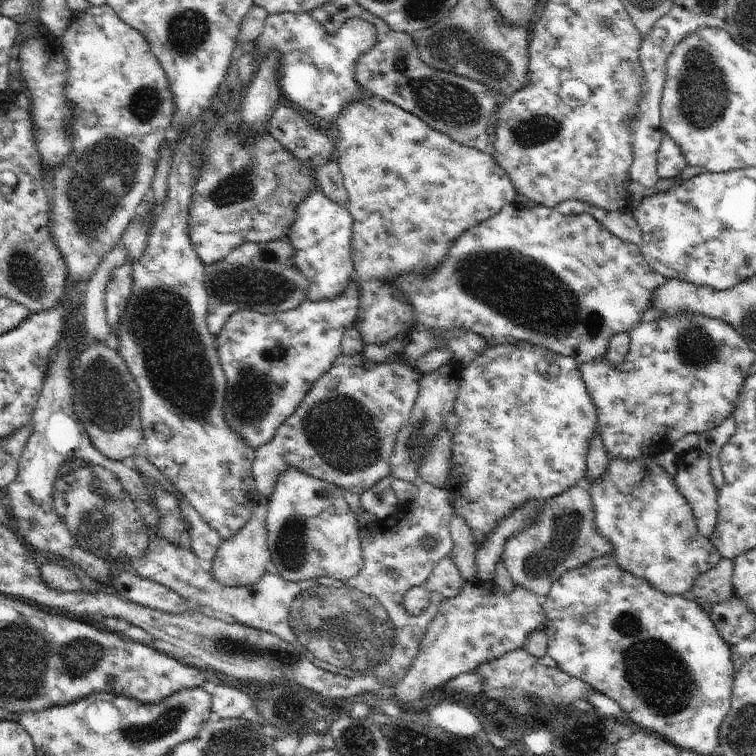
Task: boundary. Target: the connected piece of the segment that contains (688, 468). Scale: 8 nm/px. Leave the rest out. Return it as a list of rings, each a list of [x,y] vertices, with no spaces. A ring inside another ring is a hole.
[[[697,450],[686,459],[684,472],[674,478],[677,491],[692,507],[697,529],[707,539],[714,534],[719,517],[718,491],[709,464],[708,454]]]

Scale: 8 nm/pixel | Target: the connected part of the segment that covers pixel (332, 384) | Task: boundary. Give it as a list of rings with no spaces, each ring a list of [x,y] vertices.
[[[360,351],[353,355],[341,354],[330,370],[312,385],[298,408],[280,425],[273,439],[255,452],[253,477],[262,498],[269,500],[276,481],[291,467],[358,496],[390,475],[390,459],[397,445],[397,436],[410,418],[422,377],[418,368],[402,360],[377,363],[368,360]]]

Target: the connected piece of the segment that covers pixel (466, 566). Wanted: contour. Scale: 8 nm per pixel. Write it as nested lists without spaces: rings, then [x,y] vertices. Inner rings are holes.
[[[454,513],[450,520],[450,537],[452,538],[451,561],[458,567],[465,581],[473,582],[477,578],[475,564],[476,545],[473,530],[459,514]]]

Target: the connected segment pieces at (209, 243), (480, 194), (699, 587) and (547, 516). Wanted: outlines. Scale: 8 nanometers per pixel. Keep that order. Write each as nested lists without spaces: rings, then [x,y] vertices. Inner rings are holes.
[[[224,120],[216,122],[206,138],[206,148],[201,150],[202,176],[192,185],[191,205],[187,233],[190,244],[204,266],[228,256],[236,247],[245,242],[270,243],[286,239],[289,229],[297,218],[297,208],[306,196],[317,186],[316,170],[310,163],[301,161],[287,148],[284,148],[268,131],[259,137],[247,133],[244,129],[232,126]]]
[[[366,95],[363,99],[356,99],[355,103],[348,103],[347,107],[343,108],[339,119],[335,120],[335,124],[338,127],[338,132],[340,132],[339,142],[335,144],[335,156],[338,159],[340,172],[343,174],[344,188],[349,194],[349,201],[345,207],[353,216],[351,251],[353,252],[355,271],[352,279],[356,279],[357,283],[360,283],[361,290],[361,301],[357,318],[353,325],[359,328],[366,345],[386,344],[390,339],[395,339],[396,335],[418,332],[417,328],[419,327],[419,323],[413,318],[414,310],[412,305],[407,302],[407,297],[403,293],[395,292],[393,288],[395,280],[399,279],[400,275],[407,275],[407,272],[412,271],[419,275],[431,275],[435,271],[435,268],[439,267],[439,262],[447,254],[448,247],[451,247],[453,240],[456,240],[465,230],[476,226],[476,224],[480,224],[483,220],[500,212],[504,206],[515,200],[516,192],[508,173],[503,168],[500,168],[499,164],[496,164],[492,155],[482,152],[477,148],[469,147],[468,145],[458,144],[449,136],[428,126],[418,116],[406,112],[399,106],[376,95]]]
[[[721,557],[715,567],[695,578],[689,596],[707,607],[728,602],[735,594],[731,581],[734,565],[733,560]]]
[[[572,487],[566,494],[556,495],[546,502],[534,525],[509,538],[502,556],[502,564],[515,586],[542,598],[548,596],[554,582],[568,571],[589,560],[613,554],[613,544],[597,531],[595,508],[588,491]]]

